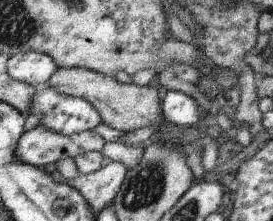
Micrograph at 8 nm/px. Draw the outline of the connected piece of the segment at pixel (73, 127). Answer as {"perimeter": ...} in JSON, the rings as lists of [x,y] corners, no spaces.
{"perimeter":[[[47,86],[36,88],[28,110],[21,114],[24,118],[28,115],[43,114],[38,125],[62,135],[92,129],[102,123],[100,116],[86,100],[60,95]]]}

